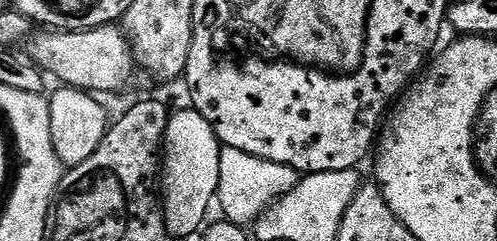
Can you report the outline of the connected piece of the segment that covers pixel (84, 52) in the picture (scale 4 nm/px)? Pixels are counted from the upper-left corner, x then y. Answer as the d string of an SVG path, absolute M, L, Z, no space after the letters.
M115 25L94 27L92 31L39 29L26 40L25 54L48 76L56 75L60 84L92 93L123 91L137 75L131 46L126 35Z

